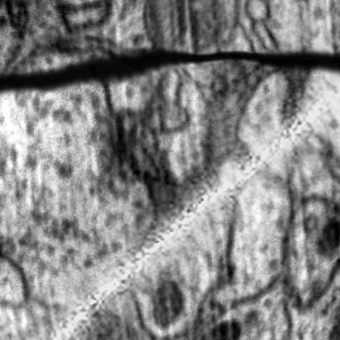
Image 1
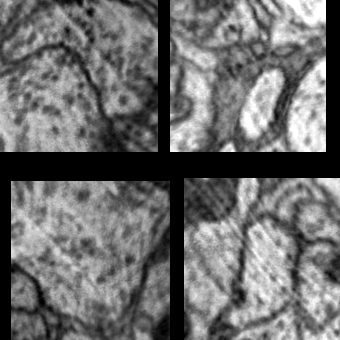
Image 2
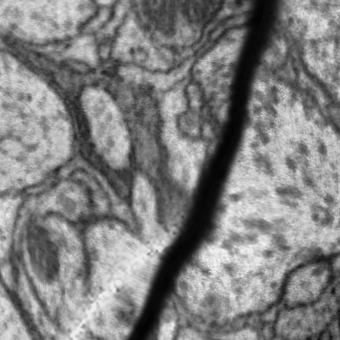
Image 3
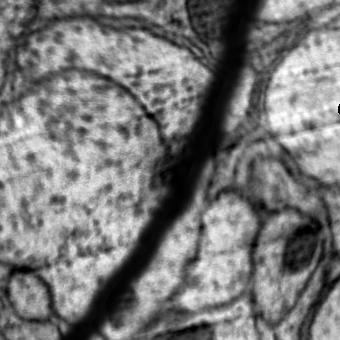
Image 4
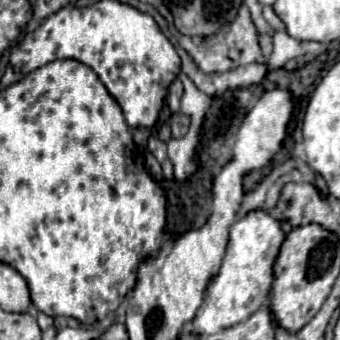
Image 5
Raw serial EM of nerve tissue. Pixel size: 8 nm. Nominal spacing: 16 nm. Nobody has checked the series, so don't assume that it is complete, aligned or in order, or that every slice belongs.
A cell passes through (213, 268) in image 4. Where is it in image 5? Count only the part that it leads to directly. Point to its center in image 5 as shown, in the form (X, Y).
(241, 286)

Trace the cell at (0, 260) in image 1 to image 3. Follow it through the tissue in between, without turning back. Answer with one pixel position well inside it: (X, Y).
(304, 283)

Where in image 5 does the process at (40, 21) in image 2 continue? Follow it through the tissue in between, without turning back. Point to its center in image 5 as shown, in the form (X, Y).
(135, 60)

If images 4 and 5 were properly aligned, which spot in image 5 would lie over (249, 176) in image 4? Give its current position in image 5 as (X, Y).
(279, 199)

